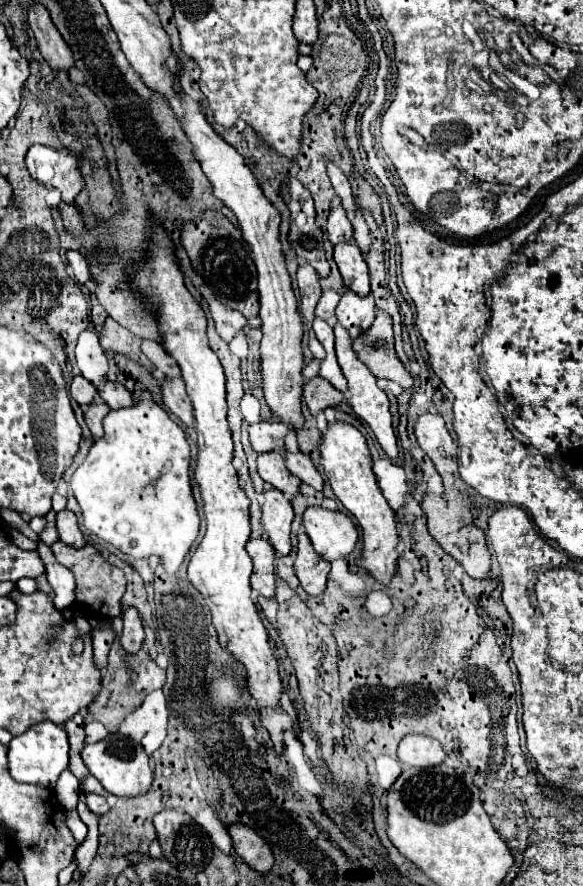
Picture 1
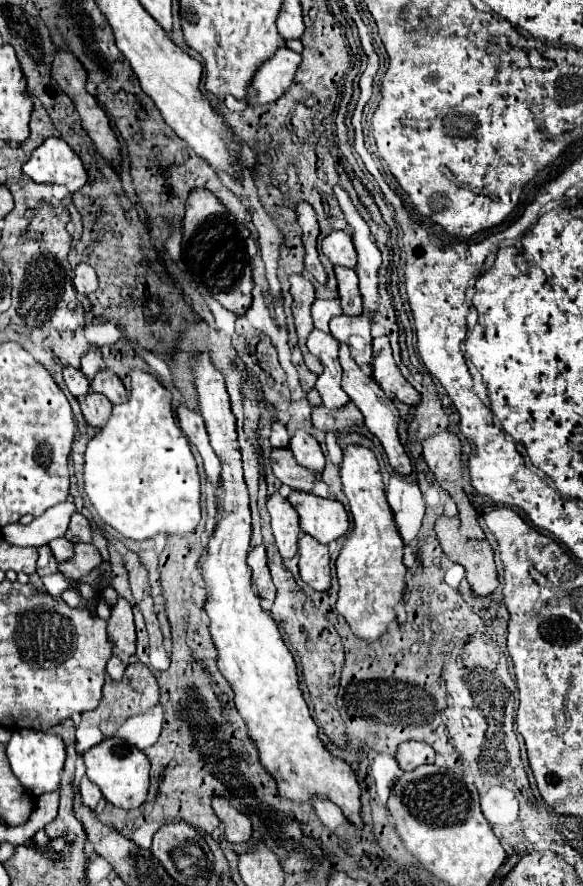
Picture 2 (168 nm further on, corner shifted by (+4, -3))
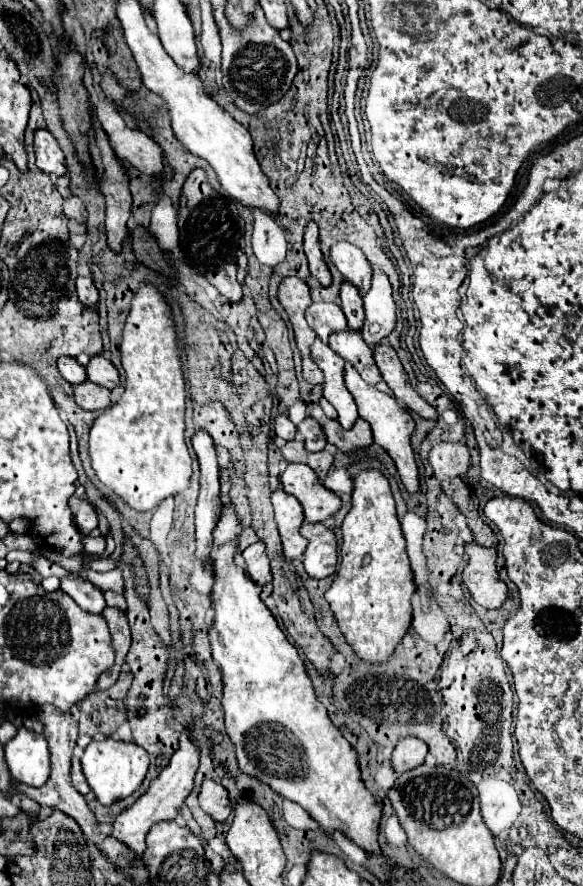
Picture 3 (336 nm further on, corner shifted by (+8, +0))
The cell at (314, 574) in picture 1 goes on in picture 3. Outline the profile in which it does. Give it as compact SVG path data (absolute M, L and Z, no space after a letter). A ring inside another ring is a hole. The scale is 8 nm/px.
M303 524L301 536L309 542L303 554L305 572L311 578L327 578L337 566L337 540L335 534L323 524Z

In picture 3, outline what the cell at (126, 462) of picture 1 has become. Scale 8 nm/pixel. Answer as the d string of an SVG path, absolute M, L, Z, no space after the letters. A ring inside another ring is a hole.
M143 286L133 298L131 312L123 330L121 364L125 368L125 392L117 404L109 406L93 422L89 434L89 456L95 476L103 486L113 490L131 510L149 512L163 500L181 496L191 484L191 456L185 444L185 380L175 344L173 320L169 306L153 286Z

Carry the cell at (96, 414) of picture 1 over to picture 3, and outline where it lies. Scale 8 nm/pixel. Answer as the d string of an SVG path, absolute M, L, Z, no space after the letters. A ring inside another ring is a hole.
M83 382L75 388L73 396L75 396L75 402L83 408L83 410L105 410L109 408L109 390L107 388L101 388L93 382Z

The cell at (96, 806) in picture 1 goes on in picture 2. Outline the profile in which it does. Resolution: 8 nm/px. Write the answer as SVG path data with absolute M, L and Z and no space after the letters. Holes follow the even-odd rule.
M85 775L79 779L79 791L81 791L81 797L83 797L83 803L89 807L89 809L95 809L97 807L97 801L101 799L101 791L97 785L93 785Z

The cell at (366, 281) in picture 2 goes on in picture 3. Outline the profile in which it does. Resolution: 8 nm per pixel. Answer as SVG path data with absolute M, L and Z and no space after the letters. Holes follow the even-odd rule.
M371 270L371 288L363 294L365 320L363 340L369 348L375 348L395 328L395 302L391 298L391 284L381 270Z

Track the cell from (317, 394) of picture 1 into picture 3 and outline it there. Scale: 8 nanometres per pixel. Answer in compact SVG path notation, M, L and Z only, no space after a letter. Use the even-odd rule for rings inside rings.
M357 418L353 428L349 430L343 430L341 424L337 424L337 420L327 420L323 424L323 434L327 442L337 446L341 452L351 452L351 450L357 450L373 442L371 426L363 418Z

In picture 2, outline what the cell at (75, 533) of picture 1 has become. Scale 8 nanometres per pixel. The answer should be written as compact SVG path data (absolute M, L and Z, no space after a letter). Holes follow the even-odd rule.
M73 513L65 537L71 543L91 543L91 527L89 527L89 521L81 513Z

